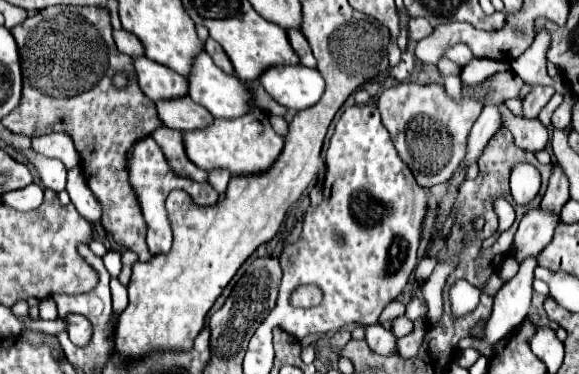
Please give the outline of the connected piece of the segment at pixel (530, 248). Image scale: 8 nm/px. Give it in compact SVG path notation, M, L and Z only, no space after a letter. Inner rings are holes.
M541 208L529 210L515 234L515 244L513 244L515 252L511 252L511 256L519 264L527 258L539 256L545 250L545 246L551 242L557 222L559 218L555 218L555 214L551 212L543 212Z

